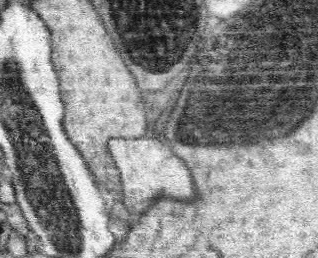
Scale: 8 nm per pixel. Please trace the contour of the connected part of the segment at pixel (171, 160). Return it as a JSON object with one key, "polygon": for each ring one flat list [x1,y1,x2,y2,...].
{"polygon":[[114,138,109,141,108,149,122,180,119,199,131,215,142,214,164,196,170,196,176,200,194,198,196,192,194,192,190,170,178,156,174,156,170,146,166,146,164,142,158,142,152,138,134,138,134,140]]}

